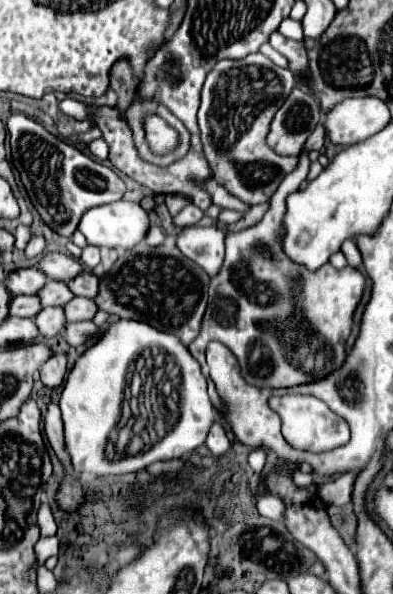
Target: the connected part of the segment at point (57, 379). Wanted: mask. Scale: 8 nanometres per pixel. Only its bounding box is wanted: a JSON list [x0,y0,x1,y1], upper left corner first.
[40,354,66,388]

